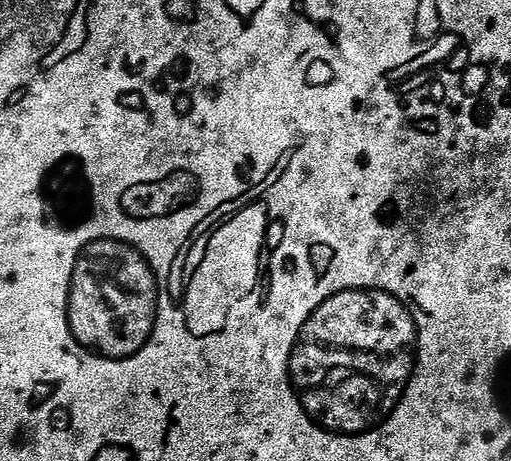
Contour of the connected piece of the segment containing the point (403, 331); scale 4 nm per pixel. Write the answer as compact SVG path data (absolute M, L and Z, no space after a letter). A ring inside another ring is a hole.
M347 290L330 296L304 325L292 354L290 377L304 411L329 434L367 434L379 427L404 395L416 364L416 322L394 296L381 290Z

